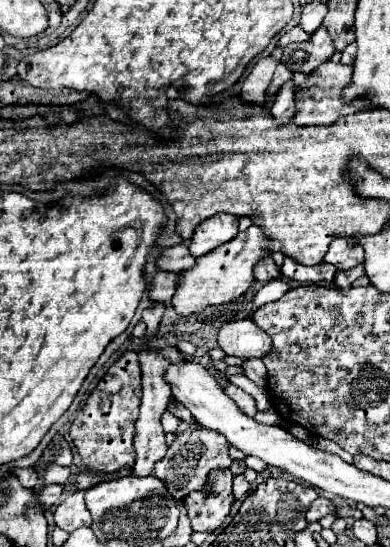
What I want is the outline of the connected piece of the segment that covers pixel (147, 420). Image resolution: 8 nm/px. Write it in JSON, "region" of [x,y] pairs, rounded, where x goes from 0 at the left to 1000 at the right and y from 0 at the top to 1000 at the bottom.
{"region":[[[377,638],[356,645],[356,660],[362,660],[362,678],[367,678],[367,729],[362,729],[362,748],[356,748],[356,766],[346,773],[346,799],[341,799],[341,817],[346,817],[346,850],[341,850],[341,868],[372,872],[387,868],[397,843],[423,835],[428,824],[428,810],[423,810],[423,792],[413,781],[413,759],[423,755],[428,740],[433,740],[433,704],[423,704],[413,682],[423,682],[423,675],[433,671],[433,660],[408,649],[397,638]]]}

